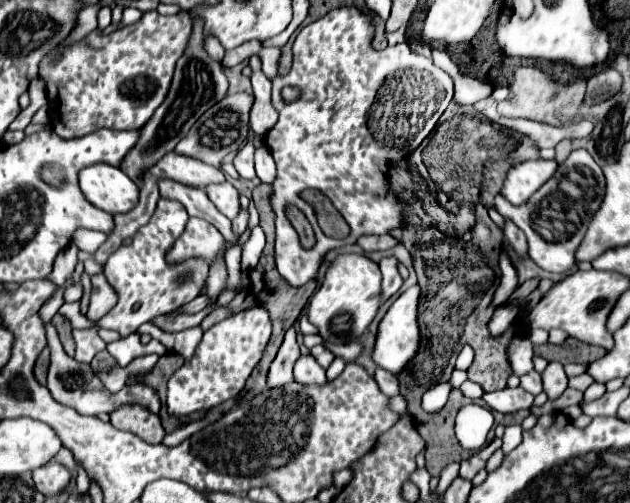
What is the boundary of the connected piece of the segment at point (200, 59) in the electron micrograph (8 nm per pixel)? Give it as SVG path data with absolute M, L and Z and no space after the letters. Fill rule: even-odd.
M192 17L192 35L190 35L190 45L186 45L186 53L182 53L182 59L178 59L174 79L170 85L170 91L166 95L166 101L154 111L154 117L140 129L140 139L138 145L122 159L120 169L134 179L138 185L142 183L142 175L156 165L164 153L174 151L178 141L186 137L188 129L196 123L196 119L208 111L212 105L216 105L228 91L228 79L224 75L224 69L220 63L216 63L202 47L204 33L202 33L202 19Z

